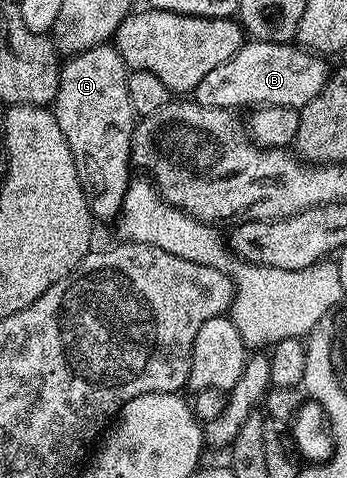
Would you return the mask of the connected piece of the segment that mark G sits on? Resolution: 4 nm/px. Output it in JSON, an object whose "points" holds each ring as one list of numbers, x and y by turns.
{"points":[[110,43,97,45,83,53,75,53,67,61,70,62,62,65,58,94,54,96,52,112,56,123,60,123,60,131,64,131,64,139,68,139,68,147,72,147,86,200,90,203,90,212,98,219,114,219,122,211,124,197,132,180,130,140,134,134,136,114,132,99,128,99,128,70,124,59]]}

